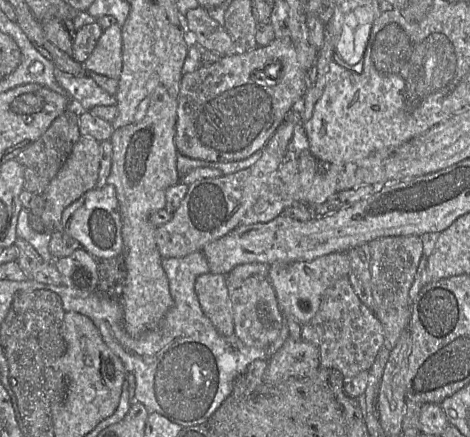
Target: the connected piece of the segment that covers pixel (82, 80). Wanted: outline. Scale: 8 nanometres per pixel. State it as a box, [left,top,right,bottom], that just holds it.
[55,67,116,111]

